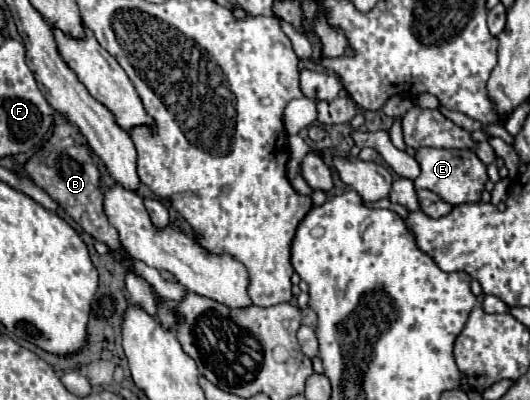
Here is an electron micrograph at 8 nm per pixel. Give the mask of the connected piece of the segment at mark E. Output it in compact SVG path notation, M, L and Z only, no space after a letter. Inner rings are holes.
M419 149L415 159L421 165L421 175L415 179L415 189L429 189L437 193L443 201L451 205L461 203L477 203L481 199L481 191L485 189L487 169L485 163L473 151L459 149Z

